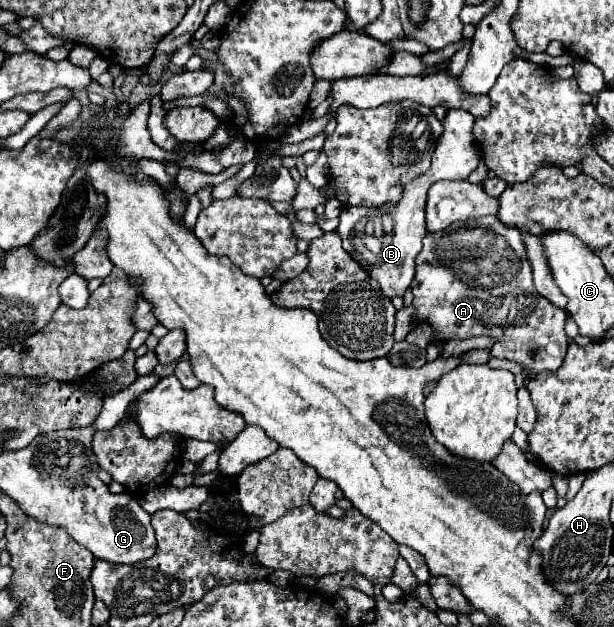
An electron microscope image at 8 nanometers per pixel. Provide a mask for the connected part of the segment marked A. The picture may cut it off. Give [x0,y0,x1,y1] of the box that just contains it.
[405,217,569,373]

